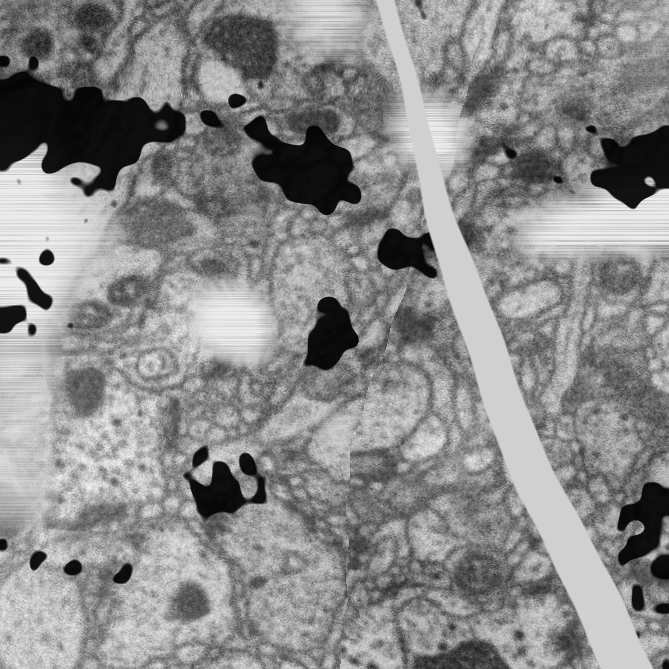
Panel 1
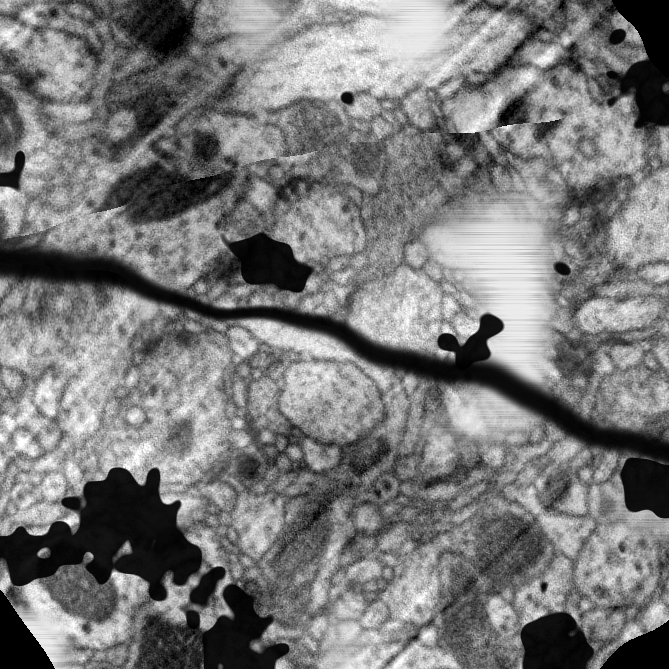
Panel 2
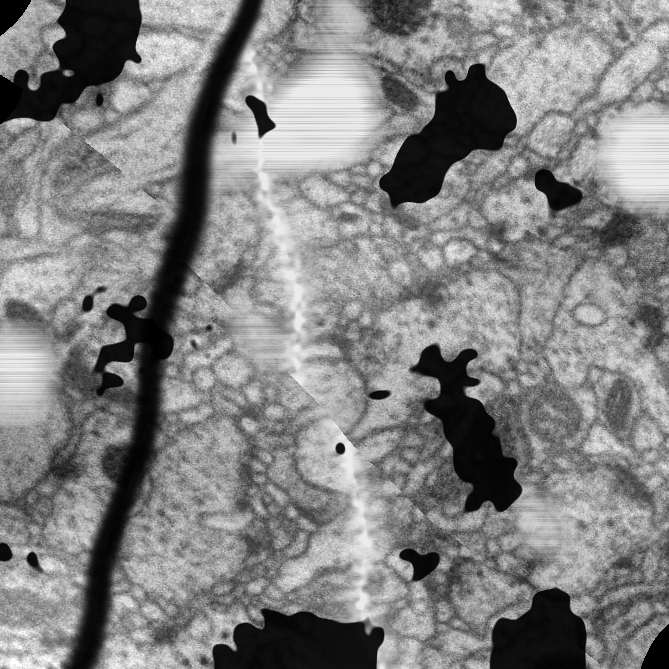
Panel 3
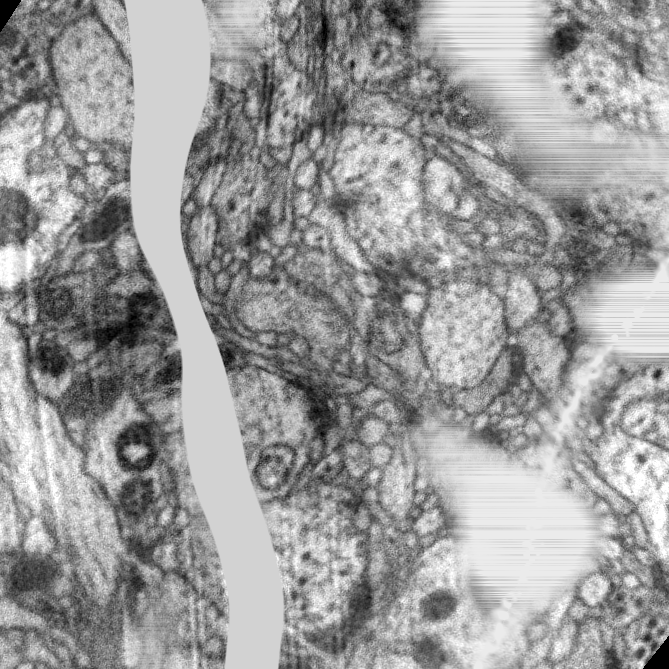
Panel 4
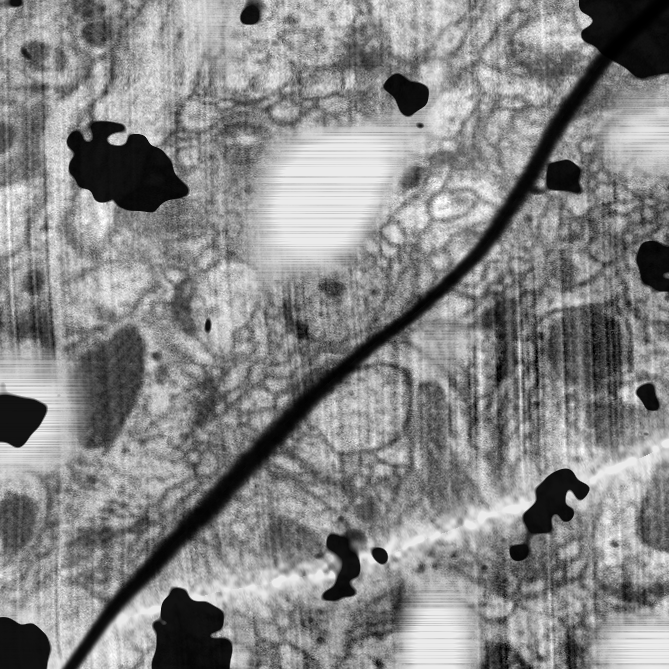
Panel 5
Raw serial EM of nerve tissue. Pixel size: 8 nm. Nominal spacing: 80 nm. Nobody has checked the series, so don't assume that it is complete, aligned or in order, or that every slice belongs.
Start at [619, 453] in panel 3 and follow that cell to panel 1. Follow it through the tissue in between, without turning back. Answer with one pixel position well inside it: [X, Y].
[668, 283]

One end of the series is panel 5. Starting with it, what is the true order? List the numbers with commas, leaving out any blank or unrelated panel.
5, 2, 1, 4, 3

